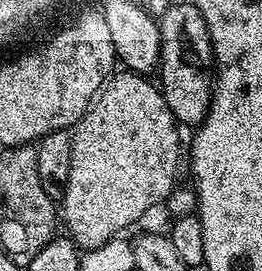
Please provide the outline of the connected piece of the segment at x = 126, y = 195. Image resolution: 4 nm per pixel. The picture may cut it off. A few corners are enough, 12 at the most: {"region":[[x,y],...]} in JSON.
{"region":[[120,71],[71,132],[61,220],[80,249],[180,175],[162,91]]}

